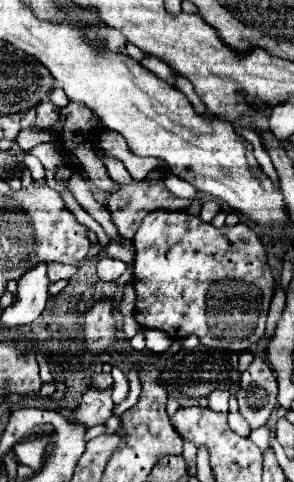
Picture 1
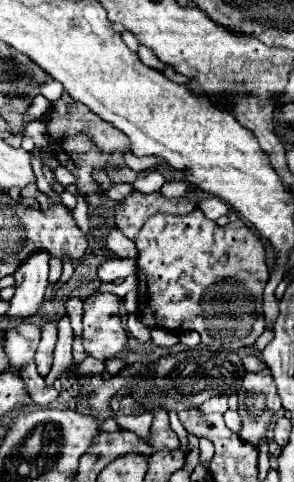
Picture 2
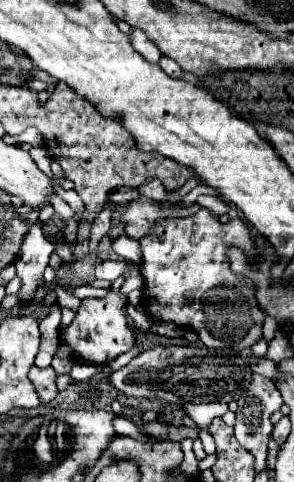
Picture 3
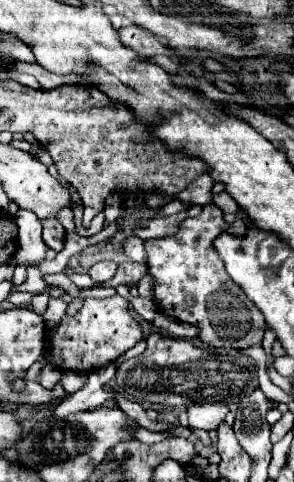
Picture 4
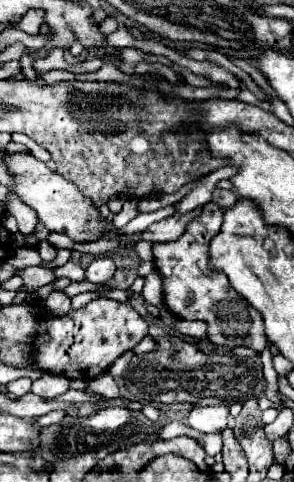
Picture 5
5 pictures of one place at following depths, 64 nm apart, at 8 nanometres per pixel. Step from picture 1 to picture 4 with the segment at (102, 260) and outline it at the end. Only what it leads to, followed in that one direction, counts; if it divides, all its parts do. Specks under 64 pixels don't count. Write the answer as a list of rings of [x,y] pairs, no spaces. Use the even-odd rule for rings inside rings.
[[[96,262],[94,266],[88,268],[88,274],[94,282],[106,282],[114,276],[116,272],[116,262]]]

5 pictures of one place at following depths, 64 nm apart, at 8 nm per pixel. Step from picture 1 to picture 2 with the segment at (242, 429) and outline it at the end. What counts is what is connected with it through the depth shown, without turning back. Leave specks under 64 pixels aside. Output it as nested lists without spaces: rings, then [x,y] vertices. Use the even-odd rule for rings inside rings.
[[[227,410],[223,414],[224,421],[228,428],[230,428],[233,432],[240,432],[240,428],[242,426],[242,419],[237,411]]]

